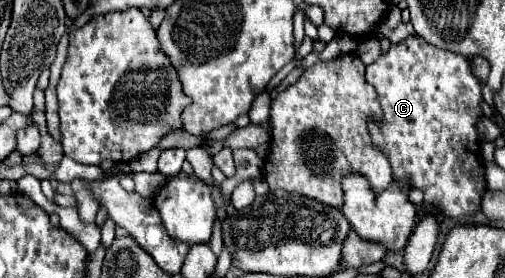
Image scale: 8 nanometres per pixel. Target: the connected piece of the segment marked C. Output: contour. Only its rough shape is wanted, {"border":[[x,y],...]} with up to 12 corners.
{"border":[[409,36],[367,66],[393,166],[445,216],[485,190],[471,64]]}

